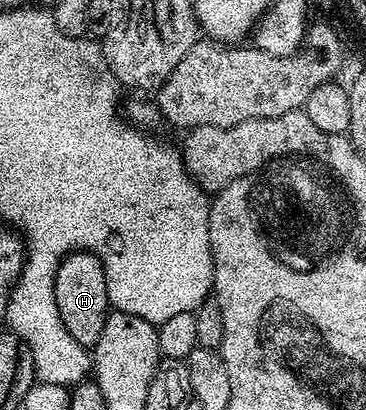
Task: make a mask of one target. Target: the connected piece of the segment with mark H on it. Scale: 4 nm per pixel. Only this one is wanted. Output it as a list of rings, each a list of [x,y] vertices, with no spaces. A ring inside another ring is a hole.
[[[78,251],[63,258],[55,275],[55,307],[59,307],[59,319],[63,319],[63,327],[71,334],[71,339],[79,347],[91,347],[103,335],[103,323],[110,315],[111,306],[107,295],[107,279],[101,261],[93,253]]]

